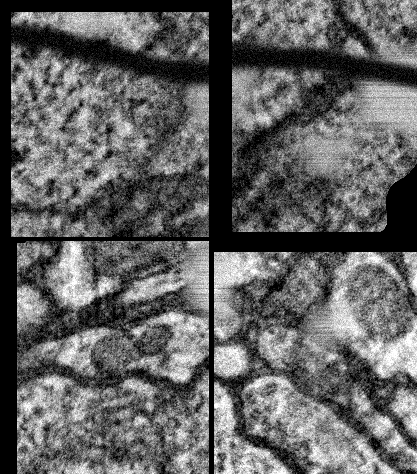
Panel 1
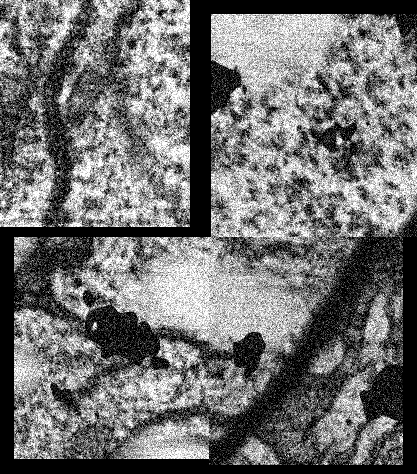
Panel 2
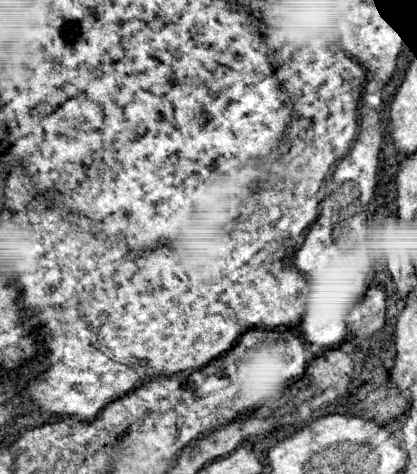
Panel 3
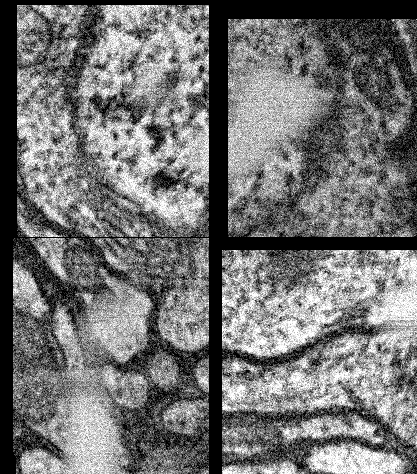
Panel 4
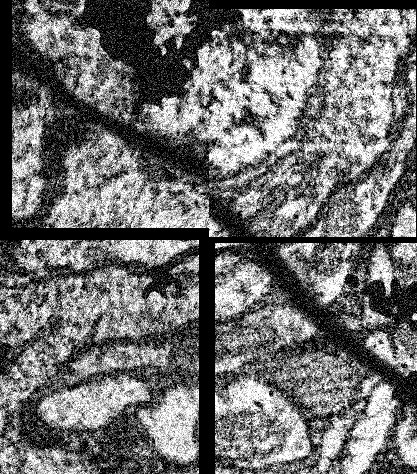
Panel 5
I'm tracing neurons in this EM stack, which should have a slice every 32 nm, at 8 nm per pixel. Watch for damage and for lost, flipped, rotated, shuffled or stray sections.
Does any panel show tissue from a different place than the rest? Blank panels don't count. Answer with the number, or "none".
none

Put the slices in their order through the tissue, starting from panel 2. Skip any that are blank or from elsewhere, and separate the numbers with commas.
2, 3, 1, 4, 5

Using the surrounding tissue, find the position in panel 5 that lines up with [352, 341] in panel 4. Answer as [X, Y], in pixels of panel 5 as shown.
[93, 276]

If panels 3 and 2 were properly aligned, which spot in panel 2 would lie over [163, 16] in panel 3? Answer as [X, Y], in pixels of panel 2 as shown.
[350, 49]

